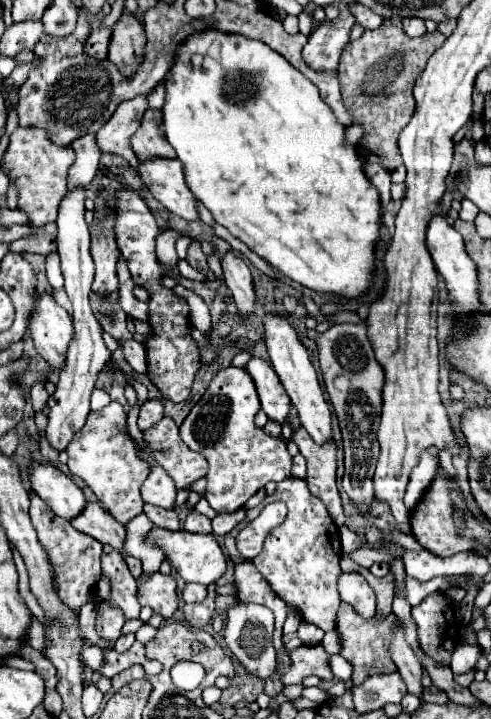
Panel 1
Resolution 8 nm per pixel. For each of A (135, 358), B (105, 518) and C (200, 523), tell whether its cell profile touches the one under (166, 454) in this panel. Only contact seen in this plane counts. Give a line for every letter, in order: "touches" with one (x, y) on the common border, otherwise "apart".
A: apart
B: apart
C: apart

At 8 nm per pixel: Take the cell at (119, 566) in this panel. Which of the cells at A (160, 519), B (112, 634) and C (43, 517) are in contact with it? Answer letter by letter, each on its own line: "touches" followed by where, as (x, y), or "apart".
A: apart
B: touches (117, 608)
C: touches (100, 564)

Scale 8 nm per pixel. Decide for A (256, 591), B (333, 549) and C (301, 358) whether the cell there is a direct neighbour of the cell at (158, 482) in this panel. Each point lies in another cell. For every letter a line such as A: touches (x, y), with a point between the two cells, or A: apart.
A: apart
B: apart
C: apart

